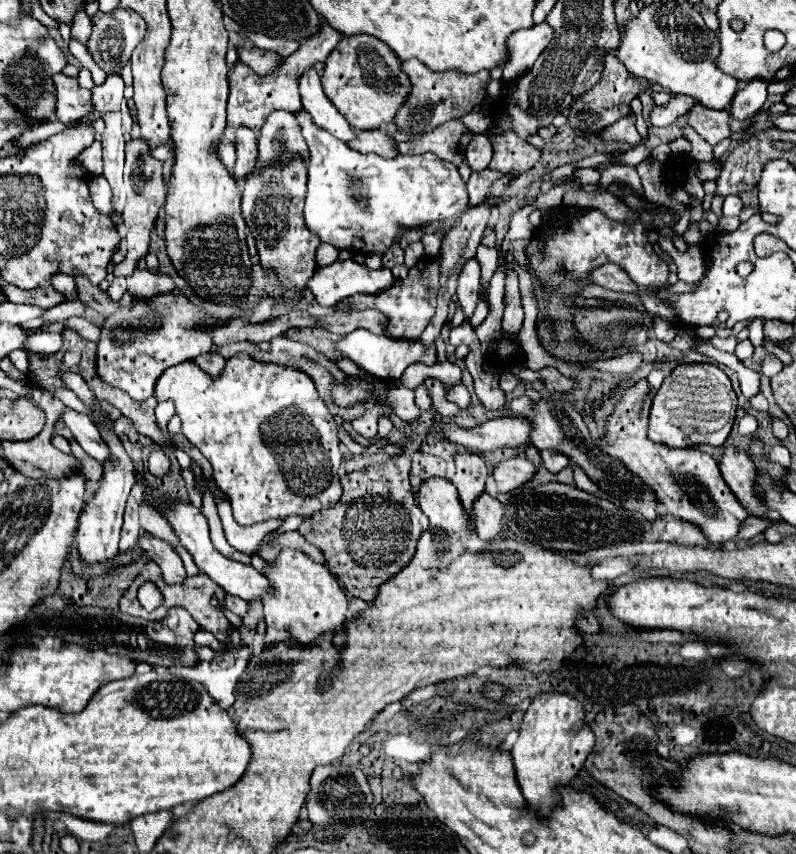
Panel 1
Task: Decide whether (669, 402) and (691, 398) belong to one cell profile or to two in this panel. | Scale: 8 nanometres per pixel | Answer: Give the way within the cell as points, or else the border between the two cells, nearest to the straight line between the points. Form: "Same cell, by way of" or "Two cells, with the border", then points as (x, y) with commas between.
Same cell, by way of (674, 403)

